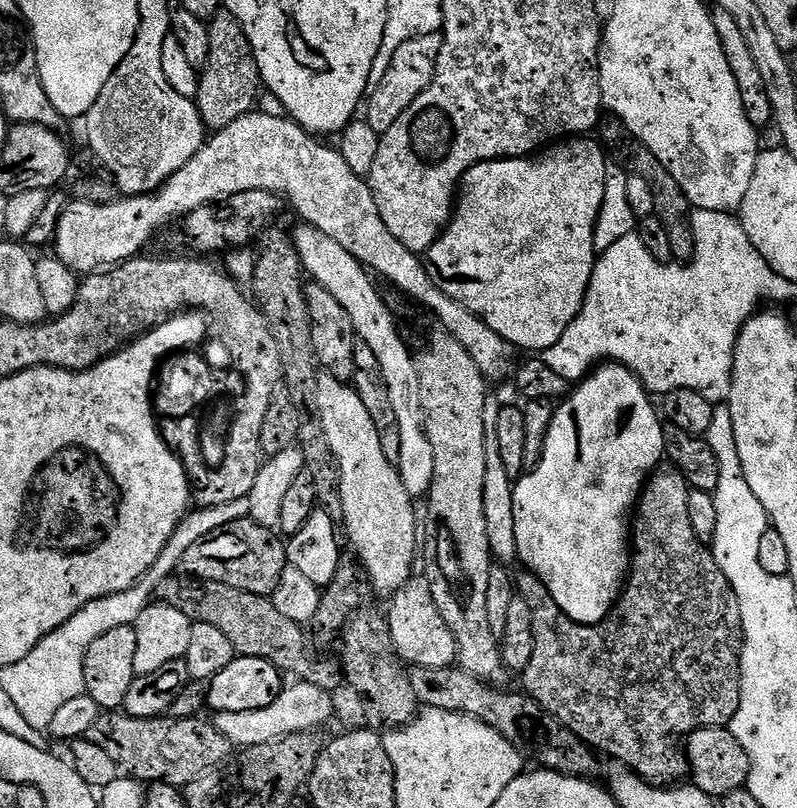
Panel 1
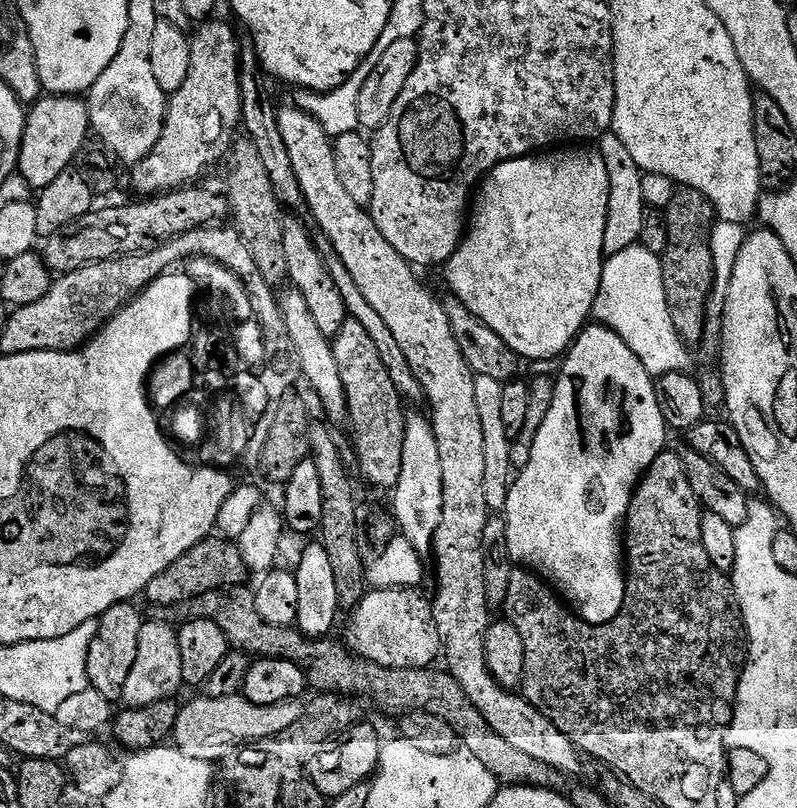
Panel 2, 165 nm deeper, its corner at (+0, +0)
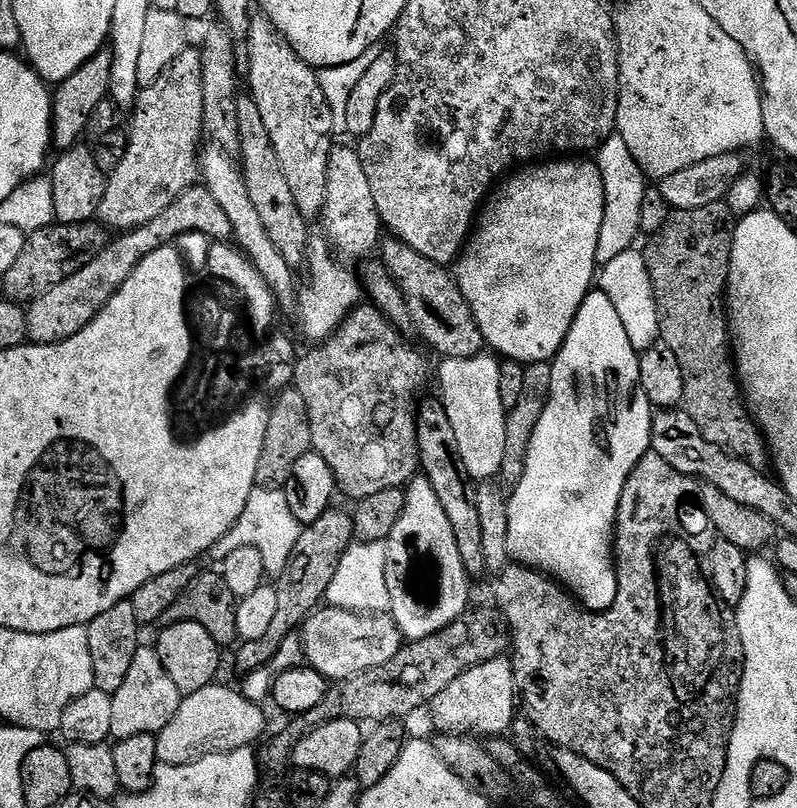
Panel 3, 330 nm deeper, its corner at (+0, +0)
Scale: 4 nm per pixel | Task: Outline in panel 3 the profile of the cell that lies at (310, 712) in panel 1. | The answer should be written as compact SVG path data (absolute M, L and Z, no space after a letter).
M220 682L207 684L202 690L184 696L178 714L166 722L161 732L155 733L159 763L186 766L210 754L255 745L255 740L264 732L264 712L260 708L263 707L257 701L246 699L243 691L223 688Z

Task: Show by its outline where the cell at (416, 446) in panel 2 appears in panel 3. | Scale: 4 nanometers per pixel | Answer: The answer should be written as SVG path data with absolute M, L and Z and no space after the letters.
M417 474L408 481L404 488L404 497L406 498L406 506L402 510L402 518L398 518L394 530L390 530L387 538L386 550L386 586L390 589L390 606L388 612L391 615L392 621L400 627L400 635L405 641L422 640L430 638L434 634L438 634L438 630L442 630L446 626L450 626L456 620L461 619L464 613L469 611L468 604L468 583L470 577L464 563L462 562L462 554L458 554L458 542L454 542L454 526L450 526L450 518L446 518L446 510L442 510L442 502L438 502L438 494L434 494L434 486L430 486L430 482L422 474Z

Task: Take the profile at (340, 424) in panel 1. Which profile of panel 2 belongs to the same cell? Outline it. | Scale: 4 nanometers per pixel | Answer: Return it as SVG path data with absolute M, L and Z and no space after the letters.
M291 286L285 287L279 293L278 299L282 318L286 318L286 330L290 330L290 338L298 350L298 362L302 362L303 379L306 384L308 380L309 386L316 391L325 414L329 416L327 419L340 420L347 412L349 415L348 391L344 388L342 374L338 374L338 361L334 358L332 340L326 334L322 334L322 329L315 324L314 317L310 315L310 309L306 307L306 298L302 298L299 290Z

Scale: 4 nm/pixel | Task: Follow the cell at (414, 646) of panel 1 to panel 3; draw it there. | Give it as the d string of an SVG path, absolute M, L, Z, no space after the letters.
M331 606L321 607L302 625L304 658L307 667L318 670L329 682L351 680L366 670L390 662L402 647L400 627L388 614L361 614Z

